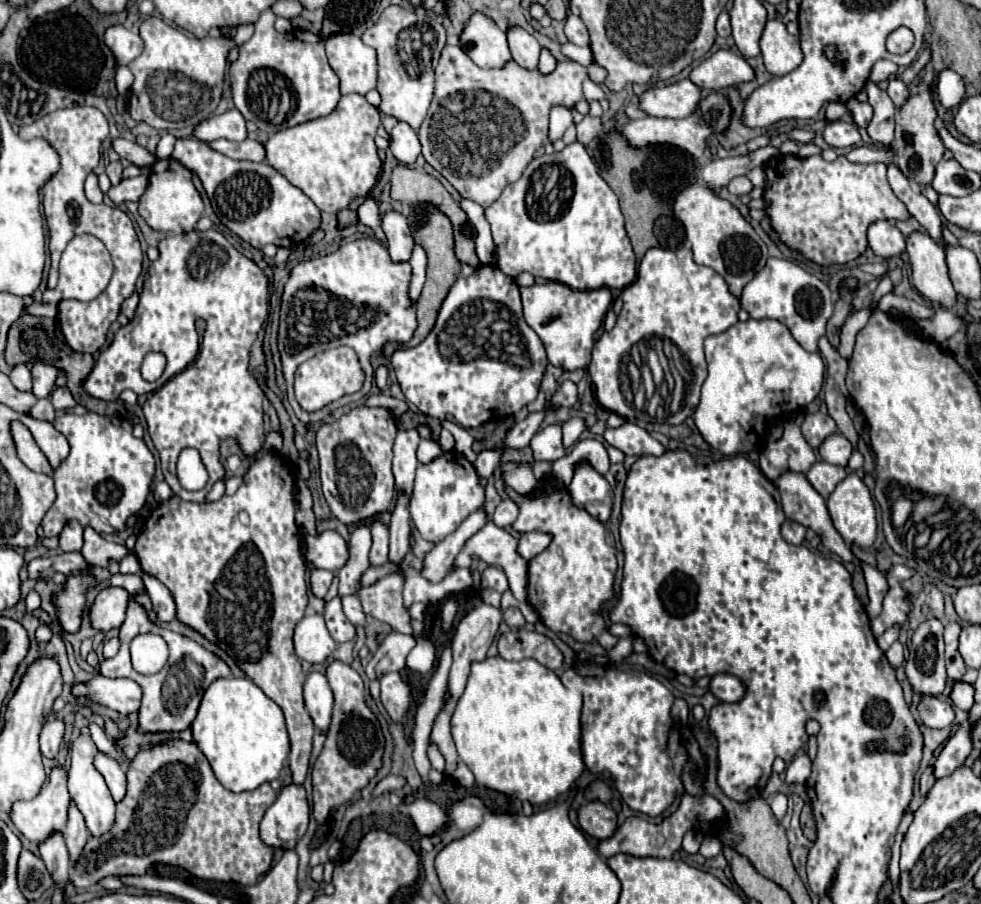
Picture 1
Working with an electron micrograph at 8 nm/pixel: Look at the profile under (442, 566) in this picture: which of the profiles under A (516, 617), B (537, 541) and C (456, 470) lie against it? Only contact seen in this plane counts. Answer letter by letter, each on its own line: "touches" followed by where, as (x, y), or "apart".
A: apart
B: apart
C: touches (459, 525)

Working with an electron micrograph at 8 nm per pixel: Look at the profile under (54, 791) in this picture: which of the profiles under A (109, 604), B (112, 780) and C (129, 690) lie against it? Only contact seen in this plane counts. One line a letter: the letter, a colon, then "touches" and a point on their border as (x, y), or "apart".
A: apart
B: apart
C: apart

